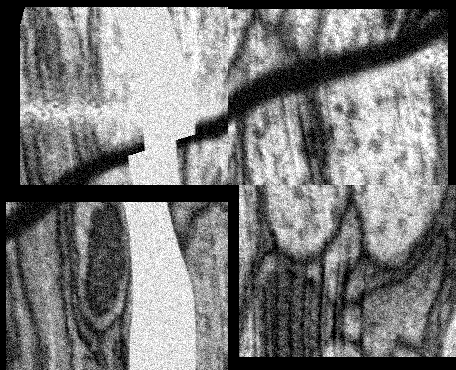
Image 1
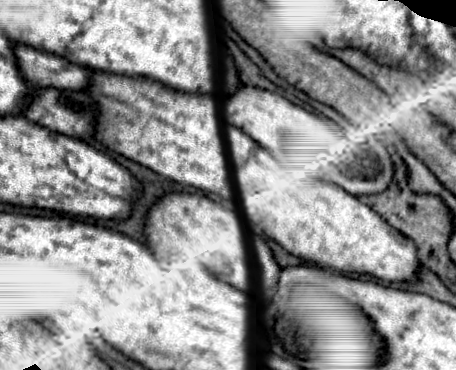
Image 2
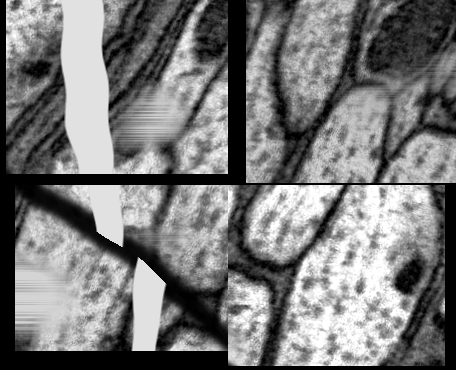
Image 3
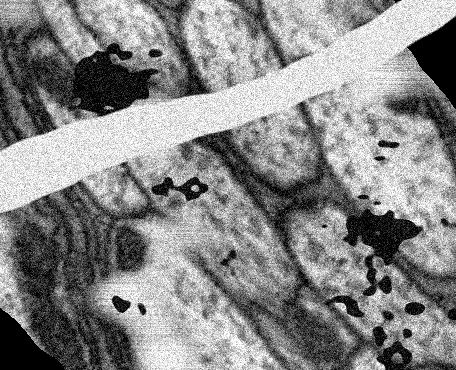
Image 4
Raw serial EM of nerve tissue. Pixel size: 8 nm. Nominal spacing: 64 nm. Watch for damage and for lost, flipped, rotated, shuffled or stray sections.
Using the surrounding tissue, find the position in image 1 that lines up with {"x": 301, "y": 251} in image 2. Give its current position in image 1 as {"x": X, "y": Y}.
{"x": 252, "y": 264}

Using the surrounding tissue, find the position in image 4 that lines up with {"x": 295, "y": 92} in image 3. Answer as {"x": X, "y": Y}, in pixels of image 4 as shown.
{"x": 157, "y": 82}

